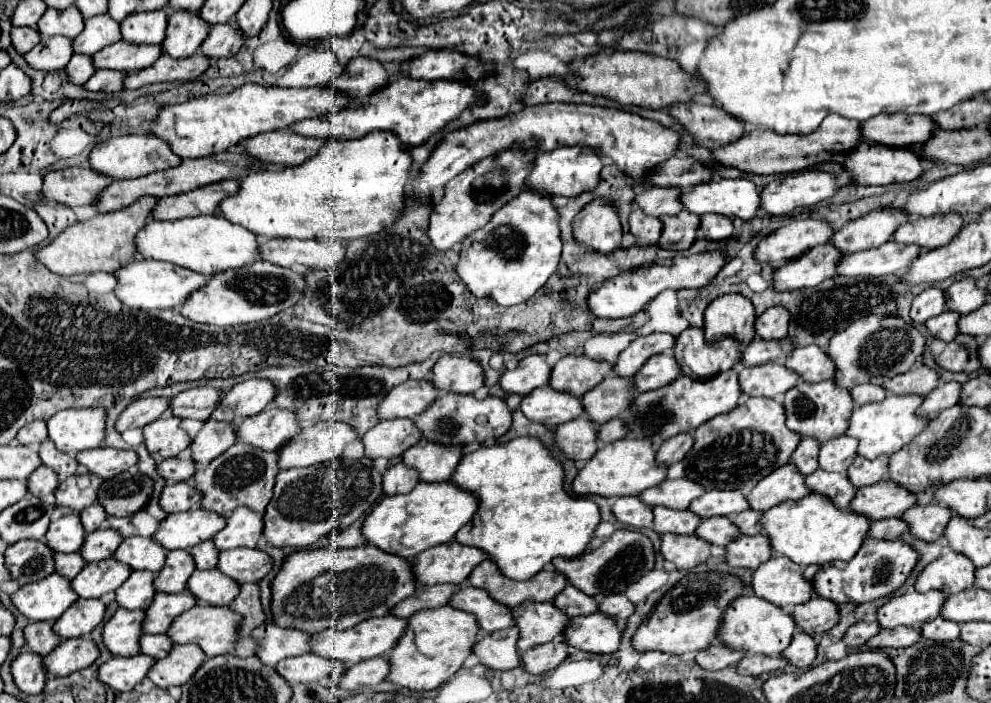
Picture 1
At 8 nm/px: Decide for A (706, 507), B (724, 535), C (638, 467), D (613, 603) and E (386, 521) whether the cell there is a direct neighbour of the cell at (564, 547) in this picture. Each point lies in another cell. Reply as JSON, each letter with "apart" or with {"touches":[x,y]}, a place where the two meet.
{"A":"apart","B":"apart","C":{"touches":[580,495]},"D":"apart","E":{"touches":[476,507]}}

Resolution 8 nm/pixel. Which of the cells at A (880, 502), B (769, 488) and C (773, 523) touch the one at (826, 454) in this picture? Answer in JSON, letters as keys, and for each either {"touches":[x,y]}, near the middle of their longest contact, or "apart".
{"A":"apart","B":"apart","C":"apart"}

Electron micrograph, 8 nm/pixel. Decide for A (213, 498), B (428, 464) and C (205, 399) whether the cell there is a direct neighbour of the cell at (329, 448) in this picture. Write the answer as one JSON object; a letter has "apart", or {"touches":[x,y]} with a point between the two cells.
{"A":{"touches":[277,461]},"B":"apart","C":"apart"}

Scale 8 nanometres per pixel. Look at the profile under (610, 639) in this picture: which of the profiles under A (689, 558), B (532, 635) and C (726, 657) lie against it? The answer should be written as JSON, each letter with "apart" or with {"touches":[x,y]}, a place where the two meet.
{"A":"apart","B":{"touches":[564,628]},"C":"apart"}

